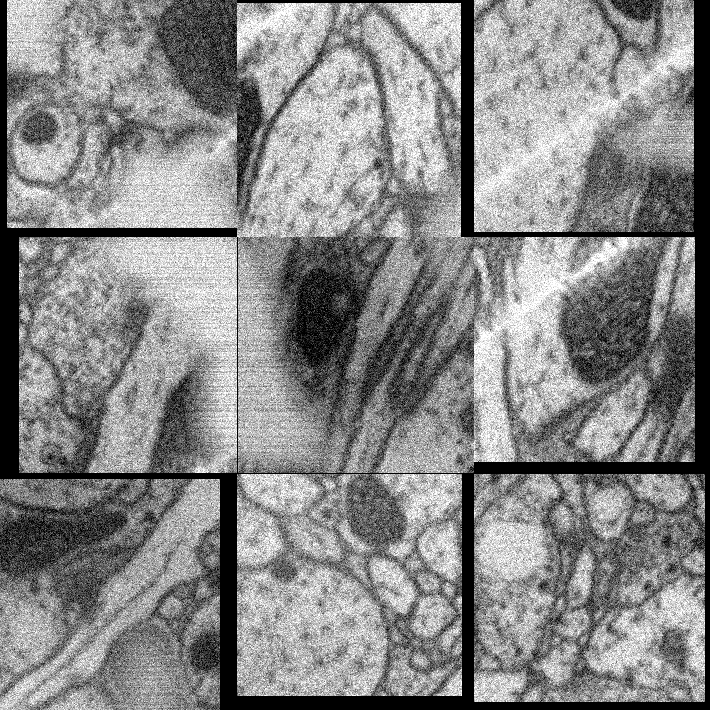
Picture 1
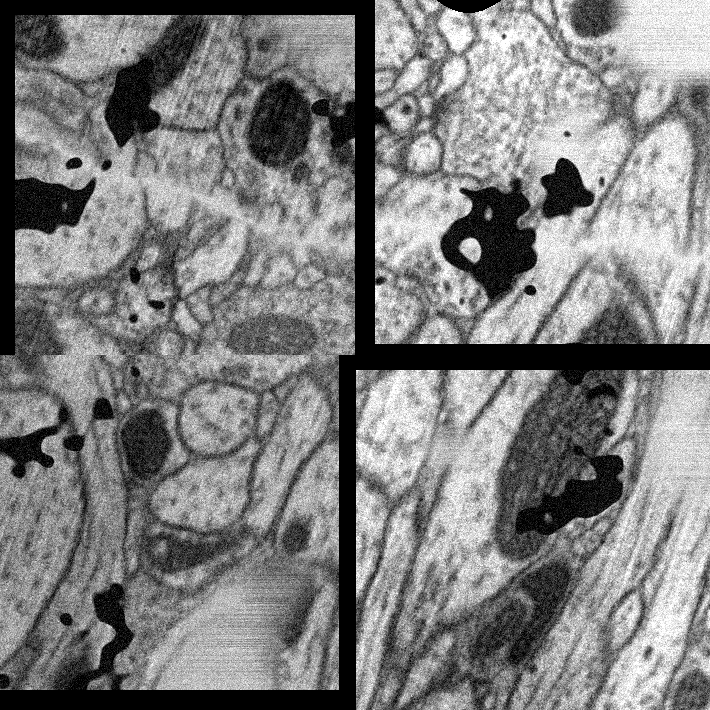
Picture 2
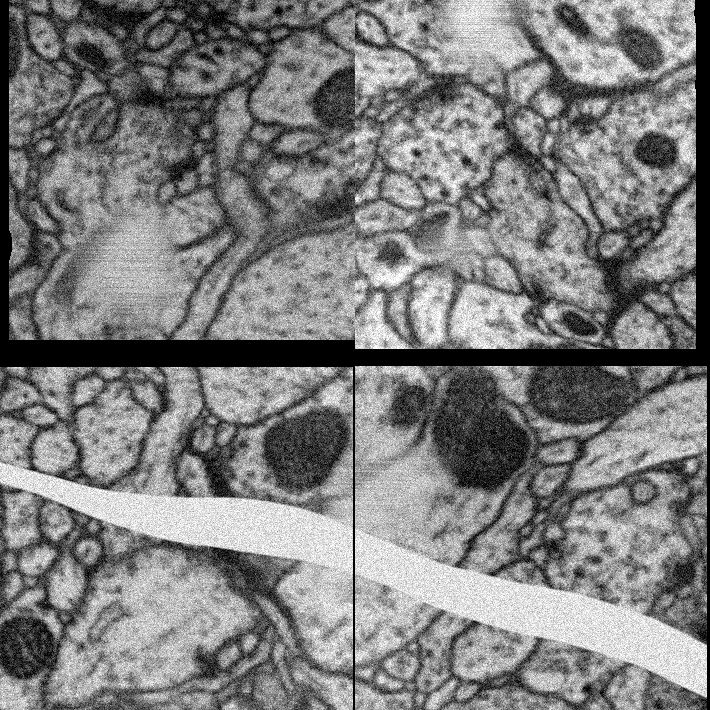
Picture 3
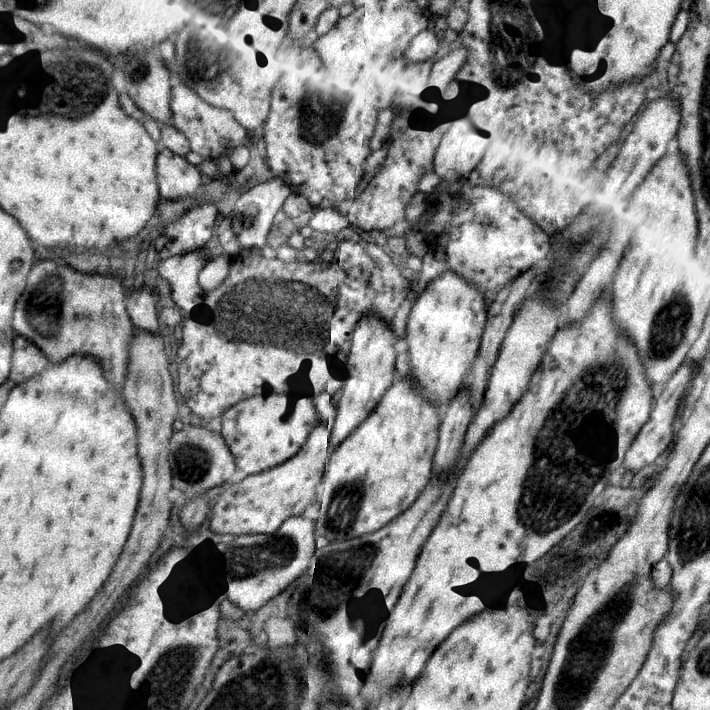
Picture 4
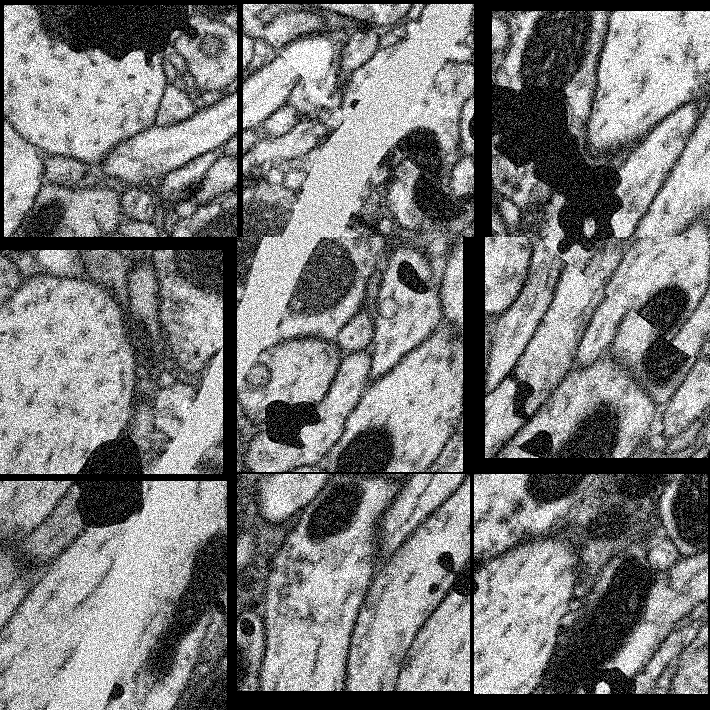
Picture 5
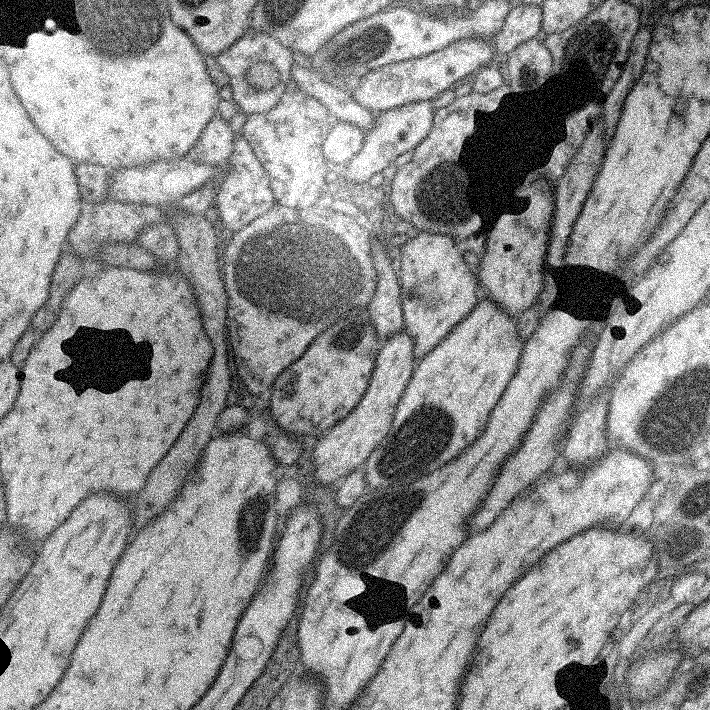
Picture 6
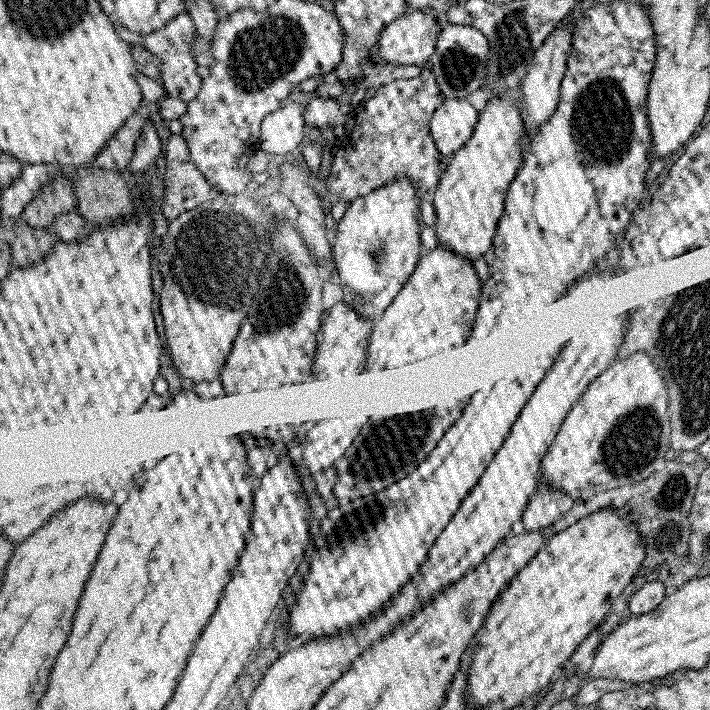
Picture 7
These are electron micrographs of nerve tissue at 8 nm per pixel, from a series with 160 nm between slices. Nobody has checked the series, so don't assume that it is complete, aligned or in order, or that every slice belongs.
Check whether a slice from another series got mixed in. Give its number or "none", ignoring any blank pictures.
3

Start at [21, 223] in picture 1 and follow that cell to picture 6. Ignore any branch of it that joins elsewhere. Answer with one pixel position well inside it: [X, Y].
[347, 447]

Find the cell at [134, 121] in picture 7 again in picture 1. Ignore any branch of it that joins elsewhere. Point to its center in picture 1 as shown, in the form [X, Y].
[435, 613]

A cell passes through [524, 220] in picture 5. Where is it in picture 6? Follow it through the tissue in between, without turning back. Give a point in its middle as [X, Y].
[572, 191]

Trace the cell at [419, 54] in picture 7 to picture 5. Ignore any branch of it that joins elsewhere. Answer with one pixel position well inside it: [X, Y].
[160, 149]

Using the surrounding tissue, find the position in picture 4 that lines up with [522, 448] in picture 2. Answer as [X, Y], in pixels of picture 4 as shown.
[553, 411]

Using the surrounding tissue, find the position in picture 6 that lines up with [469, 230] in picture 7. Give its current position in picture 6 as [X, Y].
[535, 247]

